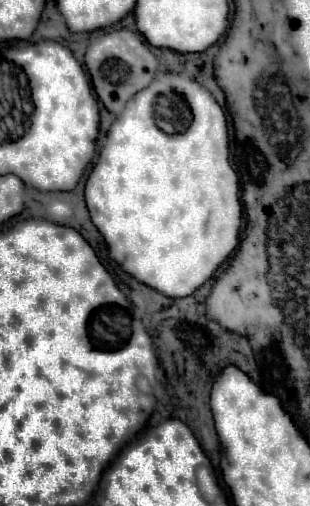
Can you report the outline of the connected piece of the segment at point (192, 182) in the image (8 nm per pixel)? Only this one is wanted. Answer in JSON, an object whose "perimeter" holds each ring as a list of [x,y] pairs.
{"perimeter":[[[162,74],[160,80],[154,80],[148,88],[138,92],[126,104],[124,112],[110,126],[108,136],[106,136],[106,144],[100,150],[98,162],[92,168],[92,172],[88,174],[86,188],[84,188],[84,198],[86,198],[90,220],[94,222],[94,226],[98,228],[98,232],[102,234],[102,238],[106,242],[108,256],[114,262],[118,262],[124,272],[128,272],[132,278],[136,278],[144,286],[150,286],[150,288],[158,290],[160,294],[164,294],[168,298],[184,298],[184,296],[190,296],[194,290],[198,290],[216,272],[216,268],[232,254],[232,250],[236,248],[238,230],[240,230],[240,224],[242,224],[242,204],[240,204],[238,176],[236,176],[236,172],[232,170],[232,166],[228,162],[226,116],[224,116],[222,108],[214,102],[212,94],[206,88],[202,88],[198,82],[194,82],[194,80],[186,78],[186,76],[182,78],[178,74]]]}

